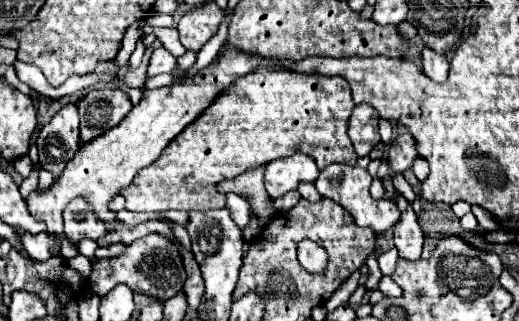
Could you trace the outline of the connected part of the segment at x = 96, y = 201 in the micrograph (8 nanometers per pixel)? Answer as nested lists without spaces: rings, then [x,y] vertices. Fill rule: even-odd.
[[[223,46],[219,52],[219,58],[211,66],[207,66],[205,70],[195,74],[195,78],[191,78],[187,82],[173,82],[171,86],[157,88],[157,90],[145,90],[141,96],[141,102],[137,106],[133,106],[133,110],[117,126],[113,126],[111,130],[107,130],[107,134],[101,134],[99,138],[95,138],[89,144],[85,144],[83,148],[79,148],[75,158],[67,162],[61,176],[57,176],[47,190],[43,190],[43,192],[33,190],[27,196],[31,216],[45,222],[47,232],[59,234],[59,232],[63,232],[65,206],[75,198],[83,198],[85,202],[89,202],[93,206],[93,212],[101,222],[115,228],[107,238],[97,241],[99,247],[109,246],[117,240],[131,244],[133,240],[137,240],[149,232],[169,234],[175,240],[175,236],[167,228],[167,224],[163,224],[159,220],[147,220],[147,222],[137,224],[135,228],[129,228],[125,222],[121,222],[117,218],[117,212],[109,210],[109,202],[121,192],[121,188],[131,184],[131,180],[135,178],[135,174],[141,168],[149,166],[155,158],[159,158],[161,150],[189,122],[193,122],[213,102],[213,98],[217,98],[217,94],[221,94],[235,78],[251,72],[257,66],[269,66],[269,64],[271,64],[271,60],[249,56],[231,46]]]

